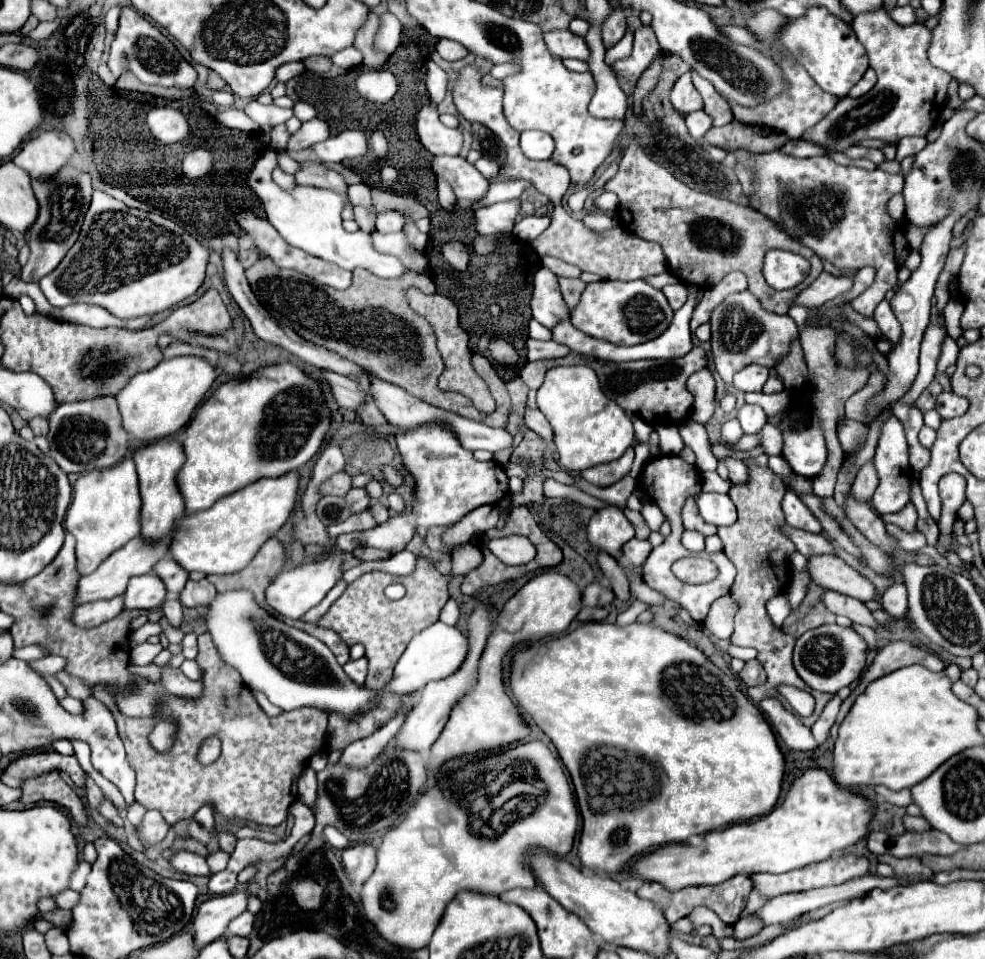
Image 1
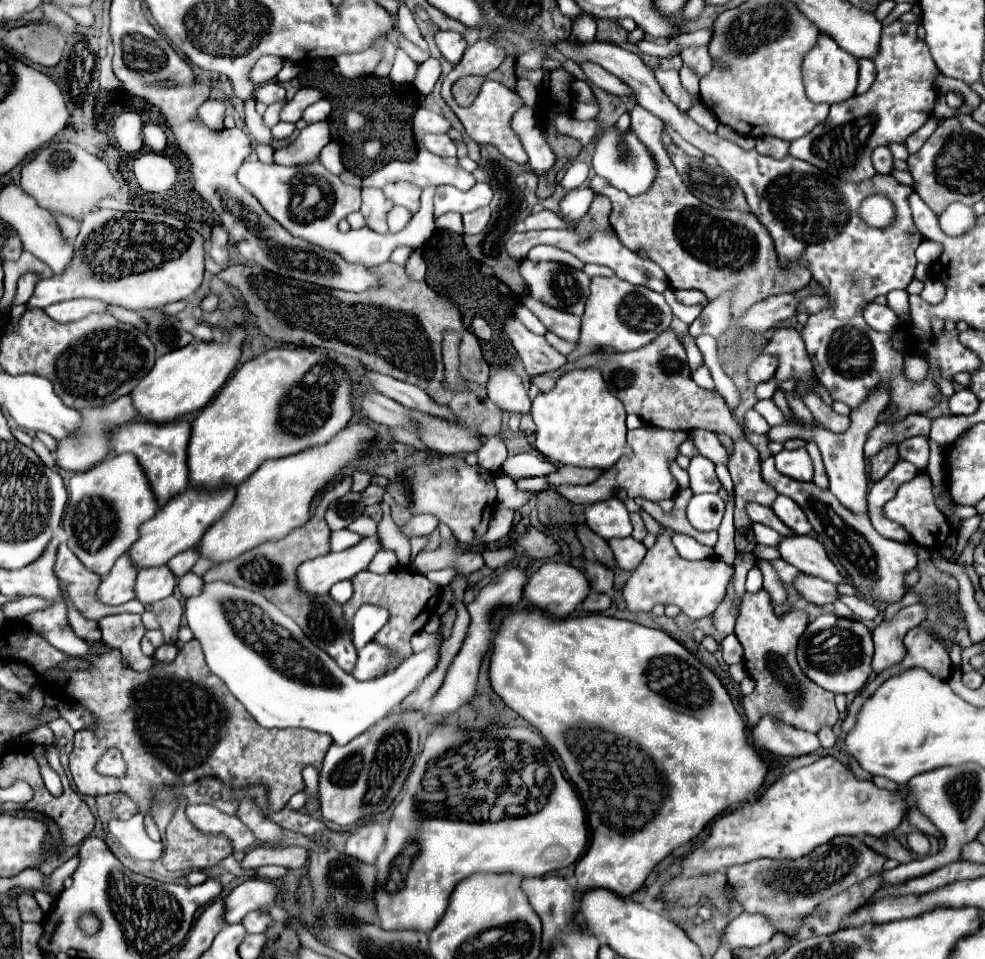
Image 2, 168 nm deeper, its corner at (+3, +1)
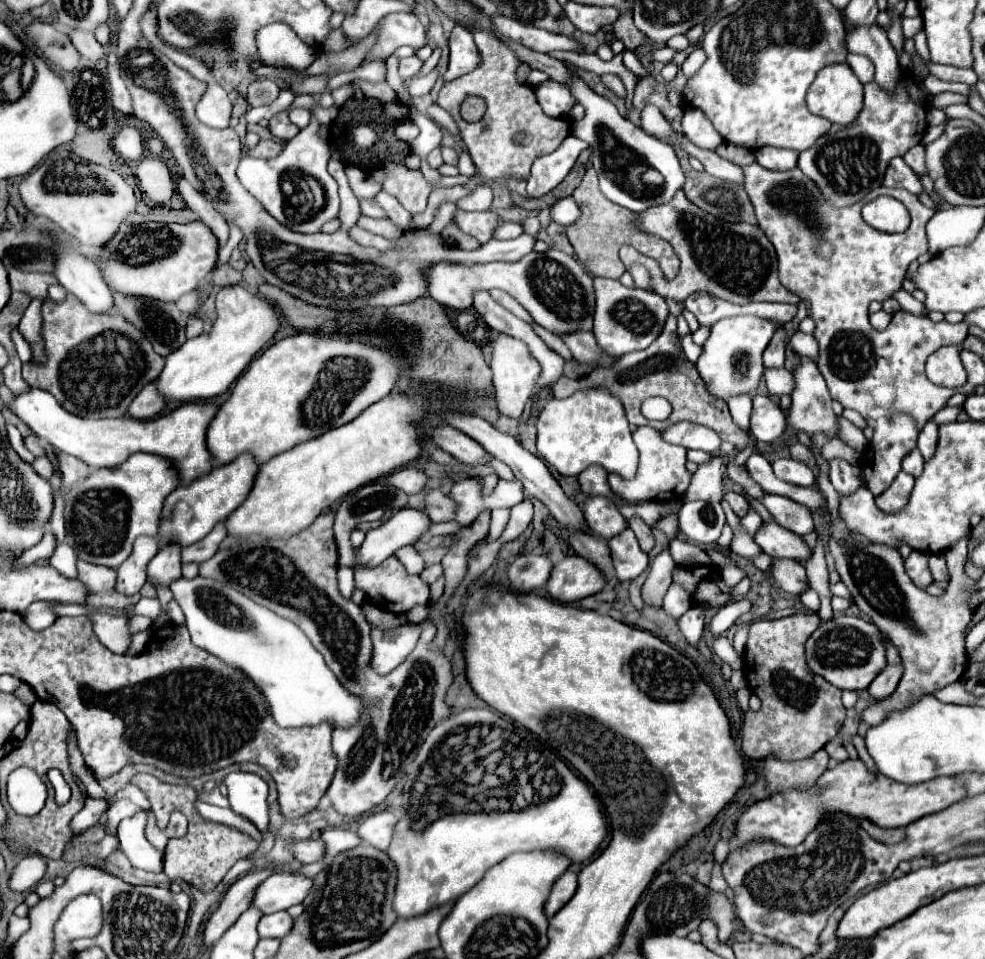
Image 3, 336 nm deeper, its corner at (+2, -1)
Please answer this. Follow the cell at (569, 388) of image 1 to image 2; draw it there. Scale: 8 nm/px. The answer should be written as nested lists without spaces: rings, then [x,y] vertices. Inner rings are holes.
[[[594,368],[564,374],[552,392],[532,400],[530,414],[536,424],[534,446],[552,462],[608,470],[630,450],[626,444],[626,410]]]

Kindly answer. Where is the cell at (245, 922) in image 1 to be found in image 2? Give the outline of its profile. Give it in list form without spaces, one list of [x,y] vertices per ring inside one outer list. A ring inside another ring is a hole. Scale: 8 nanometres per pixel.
[[[250,912],[250,914],[242,920],[242,924],[246,926],[246,932],[248,932],[248,934],[262,934],[262,932],[266,932],[274,922],[272,922],[270,914],[266,914],[266,912]]]

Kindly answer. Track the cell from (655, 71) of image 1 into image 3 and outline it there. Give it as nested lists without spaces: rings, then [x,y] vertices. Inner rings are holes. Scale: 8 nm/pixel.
[[[677,190],[677,194],[669,202],[637,212],[633,218],[633,226],[637,230],[655,234],[673,246],[675,254],[681,260],[681,270],[673,280],[667,280],[661,268],[655,268],[653,258],[639,254],[631,246],[623,246],[619,252],[623,264],[631,266],[633,262],[641,262],[651,272],[653,292],[661,294],[663,298],[671,298],[675,302],[681,302],[683,298],[699,290],[723,298],[731,304],[749,304],[749,302],[799,304],[801,302],[797,294],[793,294],[779,282],[773,244],[767,240],[767,236],[759,226],[747,222],[731,224],[717,218],[701,218],[701,216],[709,216],[709,214],[699,206],[695,206],[685,196],[683,190]]]

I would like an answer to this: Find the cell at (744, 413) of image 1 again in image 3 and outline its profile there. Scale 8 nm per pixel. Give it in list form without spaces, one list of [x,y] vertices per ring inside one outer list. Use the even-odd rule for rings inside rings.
[[[753,396],[749,432],[757,442],[775,442],[785,430],[785,416],[769,396]]]

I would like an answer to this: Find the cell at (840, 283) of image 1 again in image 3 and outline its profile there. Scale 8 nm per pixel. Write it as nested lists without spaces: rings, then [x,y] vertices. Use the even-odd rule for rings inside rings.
[[[751,314],[723,318],[717,324],[713,324],[711,336],[703,344],[703,354],[695,364],[697,372],[707,384],[707,390],[711,390],[711,394],[717,394],[717,398],[723,400],[735,394],[749,394],[751,390],[755,390],[763,376],[761,354],[769,346],[773,334],[779,328],[781,328],[779,322]]]

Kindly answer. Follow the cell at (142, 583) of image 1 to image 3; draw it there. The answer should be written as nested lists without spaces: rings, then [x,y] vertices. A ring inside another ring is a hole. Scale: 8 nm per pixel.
[[[165,546],[147,564],[147,582],[155,588],[169,588],[181,578],[181,550],[179,546]]]

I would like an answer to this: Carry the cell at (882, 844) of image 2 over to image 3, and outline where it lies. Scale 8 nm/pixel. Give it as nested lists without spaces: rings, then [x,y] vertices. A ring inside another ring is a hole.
[[[859,820],[859,824],[865,828],[865,832],[877,840],[877,842],[883,842],[883,844],[895,844],[895,842],[901,842],[905,840],[905,830],[879,830],[877,826],[873,826],[869,820]]]

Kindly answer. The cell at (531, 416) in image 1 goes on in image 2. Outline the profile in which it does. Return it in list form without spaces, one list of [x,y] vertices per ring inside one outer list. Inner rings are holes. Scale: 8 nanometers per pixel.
[[[500,364],[486,382],[488,398],[504,412],[530,412],[530,398],[512,364]]]

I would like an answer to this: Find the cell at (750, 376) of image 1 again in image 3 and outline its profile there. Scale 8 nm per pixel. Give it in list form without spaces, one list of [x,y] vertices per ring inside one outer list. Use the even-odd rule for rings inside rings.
[[[783,328],[777,330],[775,338],[763,352],[763,364],[765,368],[783,368],[785,364],[785,342],[783,342]]]

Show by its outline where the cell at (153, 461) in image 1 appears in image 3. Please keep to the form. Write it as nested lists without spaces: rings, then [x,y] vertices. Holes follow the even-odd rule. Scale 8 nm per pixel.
[[[29,388],[17,394],[15,400],[7,404],[7,408],[21,422],[25,422],[35,436],[47,440],[53,448],[71,454],[95,468],[121,464],[123,460],[127,460],[127,456],[135,452],[149,452],[149,454],[165,456],[177,468],[181,484],[191,484],[195,478],[209,474],[213,470],[211,454],[207,454],[207,446],[205,446],[205,430],[207,430],[207,422],[215,416],[217,410],[215,402],[183,404],[173,412],[153,420],[135,420],[127,416],[91,420],[67,412],[51,394],[47,394],[47,390]]]

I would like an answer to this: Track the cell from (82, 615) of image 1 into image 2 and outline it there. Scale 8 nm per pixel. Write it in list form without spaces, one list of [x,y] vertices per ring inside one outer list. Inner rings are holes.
[[[122,554],[110,574],[102,580],[98,588],[98,598],[104,604],[124,604],[132,598],[136,598],[134,582],[136,582],[138,568],[132,564],[128,554]]]

